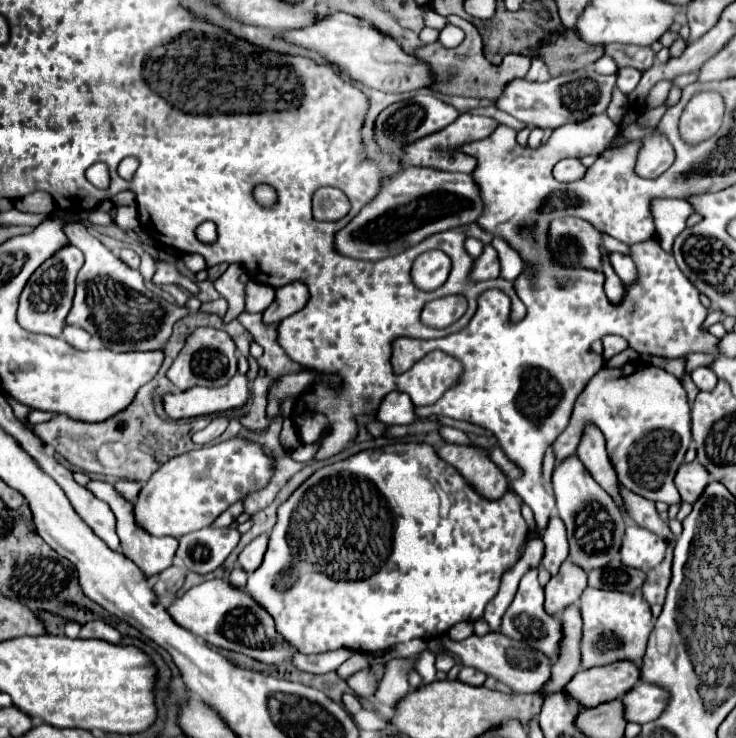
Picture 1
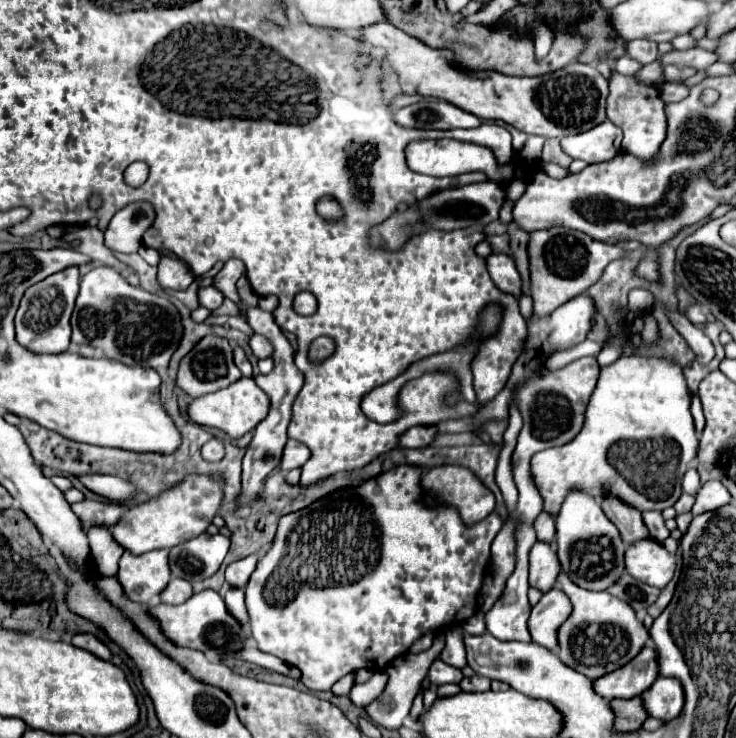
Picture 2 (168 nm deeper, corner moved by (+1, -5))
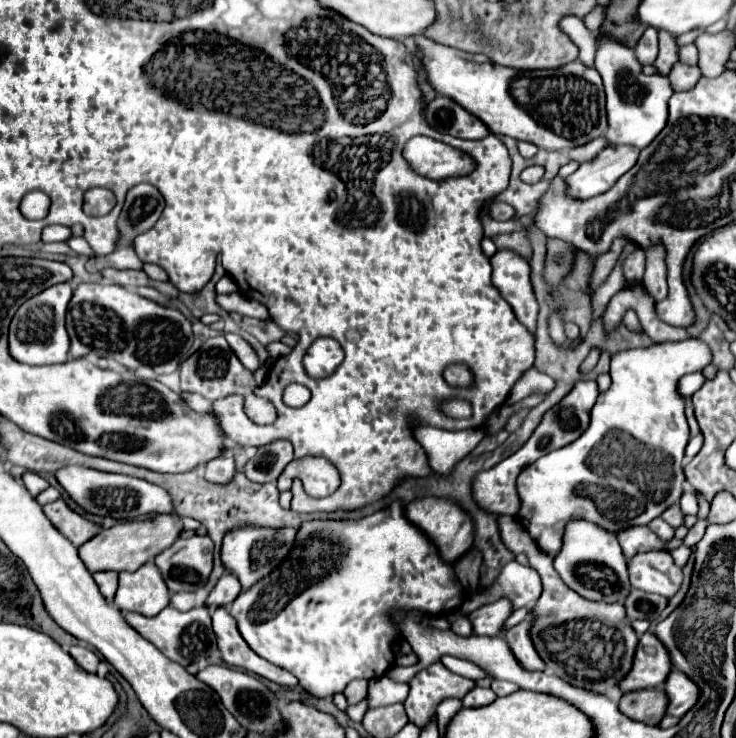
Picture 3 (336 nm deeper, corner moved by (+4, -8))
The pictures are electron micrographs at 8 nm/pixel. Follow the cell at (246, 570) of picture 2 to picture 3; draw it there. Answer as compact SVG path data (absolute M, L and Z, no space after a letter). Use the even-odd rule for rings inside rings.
M224 574L220 580L218 580L218 584L212 588L212 592L208 594L208 598L206 598L206 606L210 608L212 604L214 606L228 606L228 604L232 604L232 600L236 598L240 594L240 582L236 580L236 576L232 576L232 574Z

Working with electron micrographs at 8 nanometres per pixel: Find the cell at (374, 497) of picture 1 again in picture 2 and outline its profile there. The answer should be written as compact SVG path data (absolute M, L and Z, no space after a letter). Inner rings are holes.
M401 463L401 465L393 467L393 471L385 471L379 477L367 479L355 487L339 489L339 491L311 503L309 507L287 513L279 519L277 535L275 535L269 551L259 559L255 573L251 575L251 579L247 583L245 603L247 603L249 623L251 623L251 631L253 631L253 639L257 641L257 647L265 653L277 655L279 659L287 661L289 665L299 667L303 673L301 681L305 687L309 687L313 691L327 691L333 687L333 683L337 679L341 679L343 675L347 675L351 671L357 671L357 669L383 671L385 665L389 665L395 657L407 653L407 649L419 637L423 637L427 633L439 633L441 629L447 629L449 625L453 625L457 621L465 621L467 617L475 615L479 591L481 591L483 579L485 579L485 569L491 561L491 543L493 543L495 535L501 531L503 519L499 517L499 513L493 511L487 519L467 527L463 523L459 511L453 505L445 505L445 503L427 505L427 501L425 501L427 493L421 487L421 475L423 475L421 467Z

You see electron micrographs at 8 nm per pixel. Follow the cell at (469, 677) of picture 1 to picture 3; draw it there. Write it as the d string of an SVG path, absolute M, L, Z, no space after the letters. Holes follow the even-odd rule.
M474 688L472 692L468 692L468 696L462 700L462 706L464 708L480 708L480 706L486 706L486 704L492 704L498 696L492 692L492 690L486 690L486 688Z

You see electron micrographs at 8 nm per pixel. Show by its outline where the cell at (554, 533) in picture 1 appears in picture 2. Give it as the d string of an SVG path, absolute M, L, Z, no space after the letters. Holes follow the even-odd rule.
M537 541L529 555L529 583L531 587L537 587L541 591L553 589L557 577L559 577L561 565L557 559L557 551L545 543Z

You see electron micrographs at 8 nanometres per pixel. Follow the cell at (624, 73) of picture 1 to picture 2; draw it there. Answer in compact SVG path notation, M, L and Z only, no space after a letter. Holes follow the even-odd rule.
M659 59L655 63L643 67L639 73L635 73L635 79L645 85L661 85L663 83L663 67L661 67Z

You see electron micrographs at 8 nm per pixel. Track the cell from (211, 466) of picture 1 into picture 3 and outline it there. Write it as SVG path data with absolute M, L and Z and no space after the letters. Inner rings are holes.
M156 516L154 520L144 522L118 522L116 526L108 530L100 530L94 538L90 538L86 544L78 548L80 560L88 568L90 574L96 572L134 572L142 564L154 560L164 548L168 548L174 540L178 540L178 534L182 532L178 516Z

